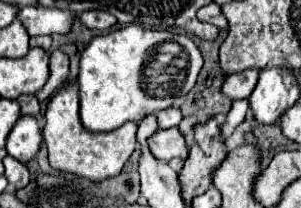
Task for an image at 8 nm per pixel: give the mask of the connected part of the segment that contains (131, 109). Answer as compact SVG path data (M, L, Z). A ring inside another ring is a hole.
M130 24L110 34L96 36L84 48L82 58L80 58L80 74L78 74L80 118L82 118L84 128L88 128L90 132L110 132L110 130L120 128L128 120L140 122L146 114L158 112L158 98L150 96L144 88L144 66L154 54L154 48L166 40L180 42L186 50L184 52L186 62L182 62L182 74L172 74L172 104L174 104L180 96L192 90L192 86L196 84L198 72L204 64L202 54L198 46L192 42L192 38L184 34L172 34L166 30L146 30L142 26Z

